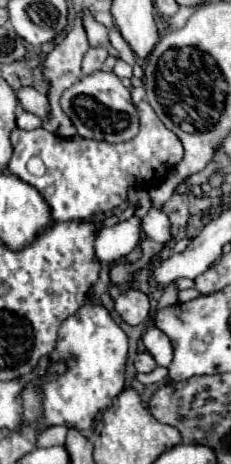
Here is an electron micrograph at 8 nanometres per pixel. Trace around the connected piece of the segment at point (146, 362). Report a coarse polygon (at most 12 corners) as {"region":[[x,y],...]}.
{"region":[[148,351],[138,353],[134,365],[138,373],[156,369]]}

